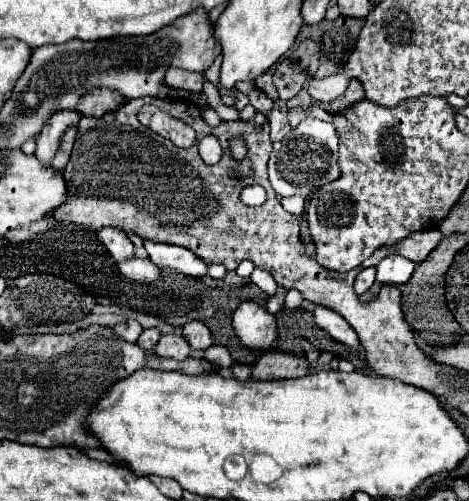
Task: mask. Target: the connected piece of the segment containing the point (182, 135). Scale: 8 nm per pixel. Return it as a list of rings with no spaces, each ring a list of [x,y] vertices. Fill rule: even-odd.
[[[143,106],[137,112],[137,118],[143,126],[153,130],[155,134],[171,140],[177,148],[189,148],[195,144],[195,130],[185,122],[169,116],[157,106]]]

